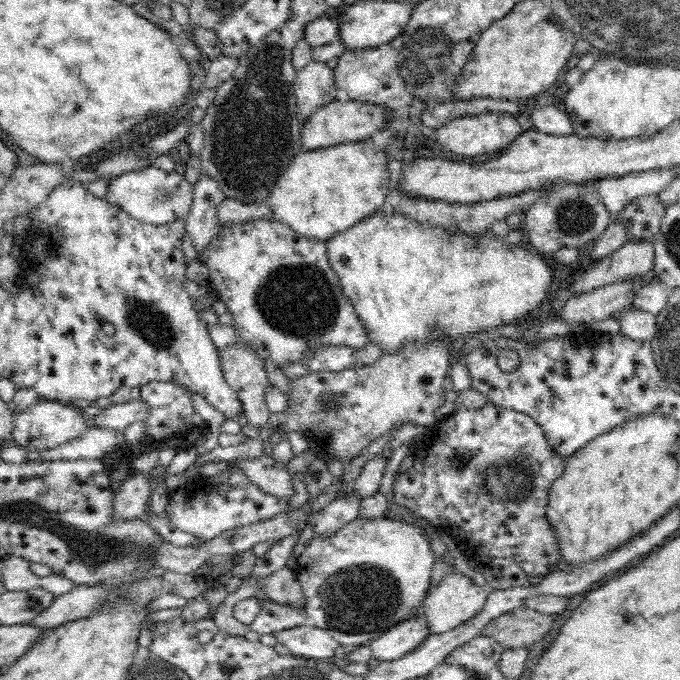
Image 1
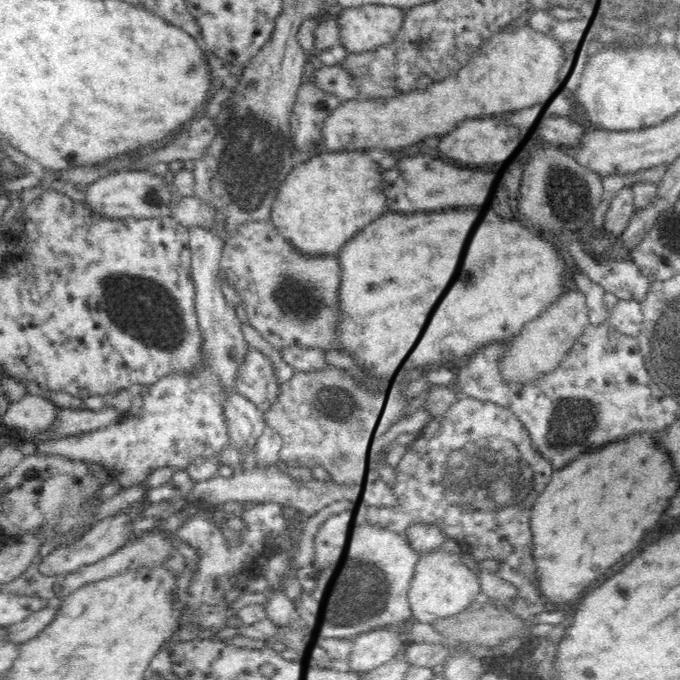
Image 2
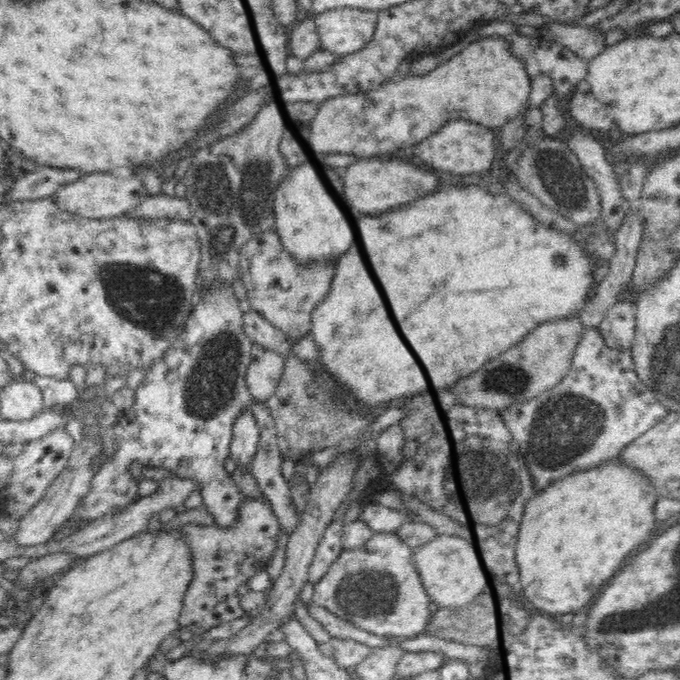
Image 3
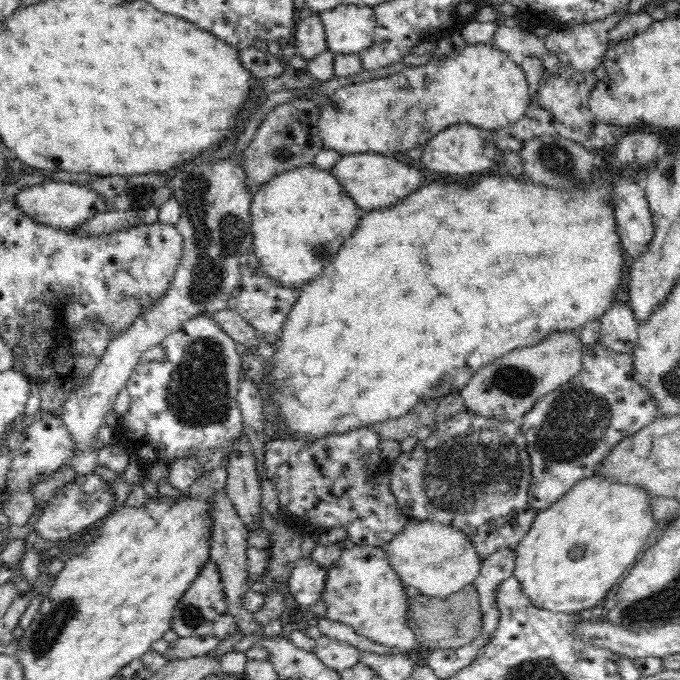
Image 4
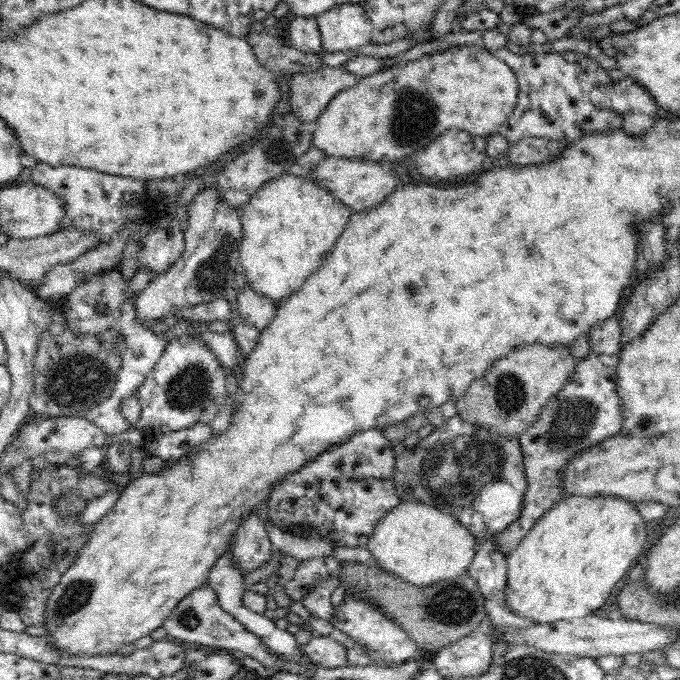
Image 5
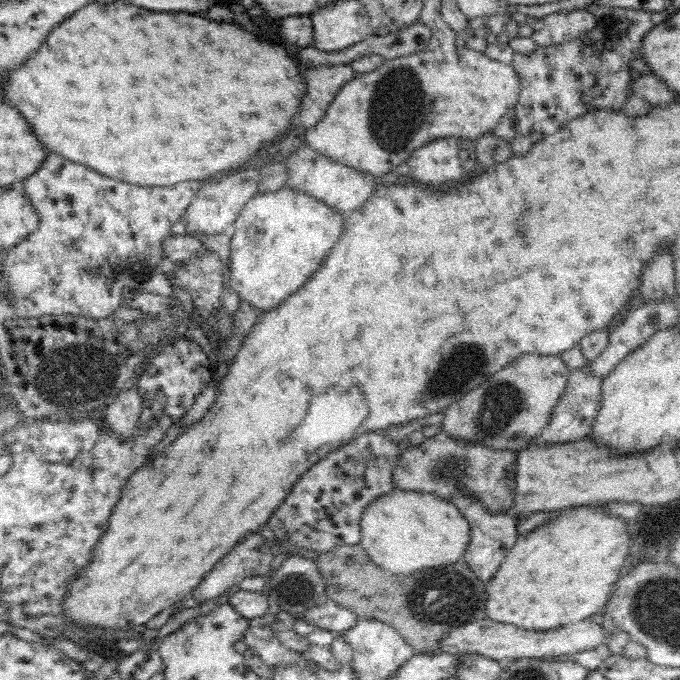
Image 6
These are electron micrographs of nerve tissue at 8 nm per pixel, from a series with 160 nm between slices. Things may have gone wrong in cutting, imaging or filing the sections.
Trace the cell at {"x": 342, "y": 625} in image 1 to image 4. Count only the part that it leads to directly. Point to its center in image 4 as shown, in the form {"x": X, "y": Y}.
{"x": 361, "y": 588}

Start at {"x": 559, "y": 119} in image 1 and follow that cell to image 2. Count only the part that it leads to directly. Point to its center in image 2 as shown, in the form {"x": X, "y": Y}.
{"x": 558, "y": 130}

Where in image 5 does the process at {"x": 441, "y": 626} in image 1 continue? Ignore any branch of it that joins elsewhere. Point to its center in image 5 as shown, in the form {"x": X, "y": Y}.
{"x": 417, "y": 543}

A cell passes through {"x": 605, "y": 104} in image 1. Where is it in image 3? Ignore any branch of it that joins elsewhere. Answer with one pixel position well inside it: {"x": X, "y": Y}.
{"x": 649, "y": 84}

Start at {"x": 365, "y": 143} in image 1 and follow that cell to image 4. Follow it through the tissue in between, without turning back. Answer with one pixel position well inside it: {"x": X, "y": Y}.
{"x": 301, "y": 219}

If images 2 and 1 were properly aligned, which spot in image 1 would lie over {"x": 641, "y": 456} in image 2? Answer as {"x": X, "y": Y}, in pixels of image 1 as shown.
{"x": 646, "y": 458}

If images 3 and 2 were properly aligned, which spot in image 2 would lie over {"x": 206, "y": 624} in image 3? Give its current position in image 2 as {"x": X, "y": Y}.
{"x": 209, "y": 631}

